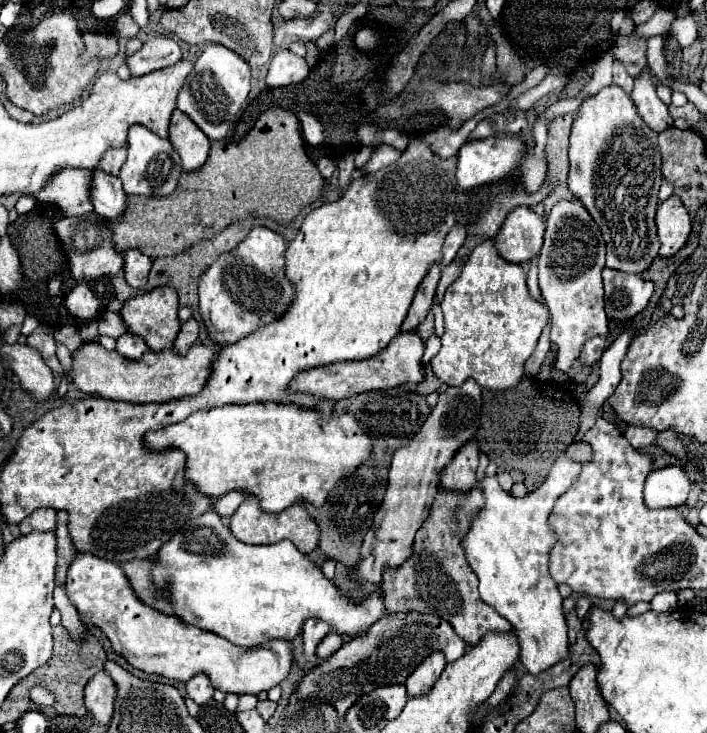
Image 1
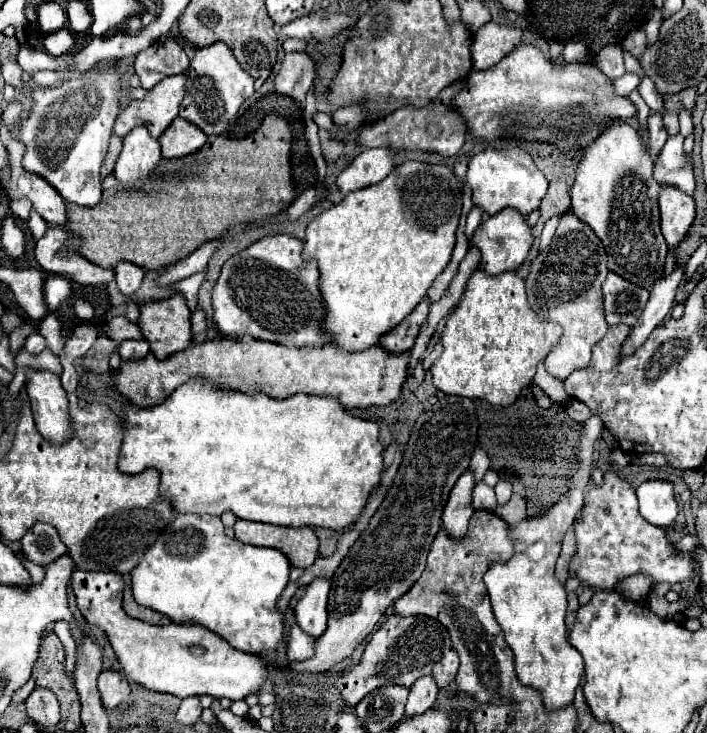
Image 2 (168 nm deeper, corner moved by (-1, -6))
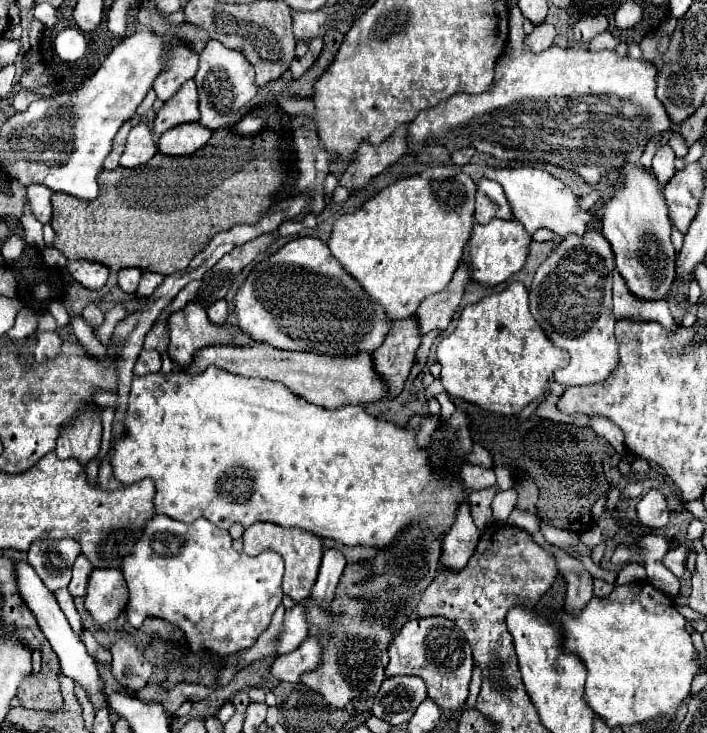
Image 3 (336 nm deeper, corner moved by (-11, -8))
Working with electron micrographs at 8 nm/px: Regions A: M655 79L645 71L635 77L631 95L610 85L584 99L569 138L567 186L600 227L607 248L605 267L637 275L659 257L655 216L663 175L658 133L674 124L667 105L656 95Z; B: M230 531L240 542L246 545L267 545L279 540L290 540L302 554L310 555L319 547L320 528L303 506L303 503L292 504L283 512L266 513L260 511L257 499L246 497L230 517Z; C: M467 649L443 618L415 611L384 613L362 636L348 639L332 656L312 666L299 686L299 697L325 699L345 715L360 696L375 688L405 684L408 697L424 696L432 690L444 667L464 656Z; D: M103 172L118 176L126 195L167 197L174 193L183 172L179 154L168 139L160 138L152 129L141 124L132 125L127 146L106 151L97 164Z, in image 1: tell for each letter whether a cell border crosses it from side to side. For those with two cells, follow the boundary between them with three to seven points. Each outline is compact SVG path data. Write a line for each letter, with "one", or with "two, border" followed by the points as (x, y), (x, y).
A: two, border (631, 95), (637, 114), (657, 133)
B: one
C: two, border (447, 663), (443, 654), (436, 650), (406, 678), (405, 683)
D: two, border (127, 146), (126, 157), (119, 169), (118, 175)

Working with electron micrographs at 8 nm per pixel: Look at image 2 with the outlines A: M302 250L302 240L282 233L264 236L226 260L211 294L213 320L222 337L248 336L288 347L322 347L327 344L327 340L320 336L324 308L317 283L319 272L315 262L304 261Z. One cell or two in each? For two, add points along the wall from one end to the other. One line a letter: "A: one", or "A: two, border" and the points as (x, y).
A: one

